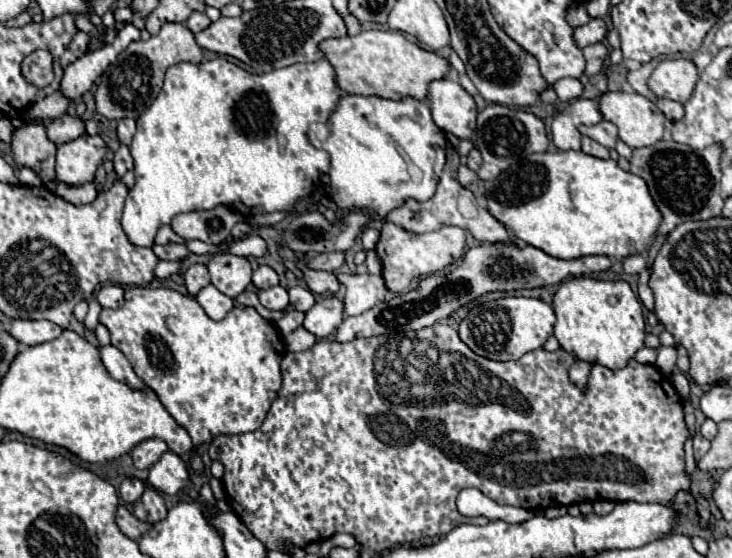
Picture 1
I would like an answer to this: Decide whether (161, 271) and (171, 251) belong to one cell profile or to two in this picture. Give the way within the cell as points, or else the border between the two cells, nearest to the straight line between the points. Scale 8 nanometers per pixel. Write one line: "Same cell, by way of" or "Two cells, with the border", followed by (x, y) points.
Two cells, with the border (160, 260), (176, 261), (179, 259), (184, 259)

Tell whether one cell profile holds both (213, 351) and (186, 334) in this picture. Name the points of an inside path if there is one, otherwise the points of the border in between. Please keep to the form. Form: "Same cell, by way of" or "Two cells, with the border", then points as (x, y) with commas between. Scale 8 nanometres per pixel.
Same cell, by way of (213, 356)

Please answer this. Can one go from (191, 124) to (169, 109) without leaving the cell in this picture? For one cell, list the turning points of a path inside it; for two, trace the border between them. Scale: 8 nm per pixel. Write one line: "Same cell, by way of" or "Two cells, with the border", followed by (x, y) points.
Same cell, by way of (181, 114)

